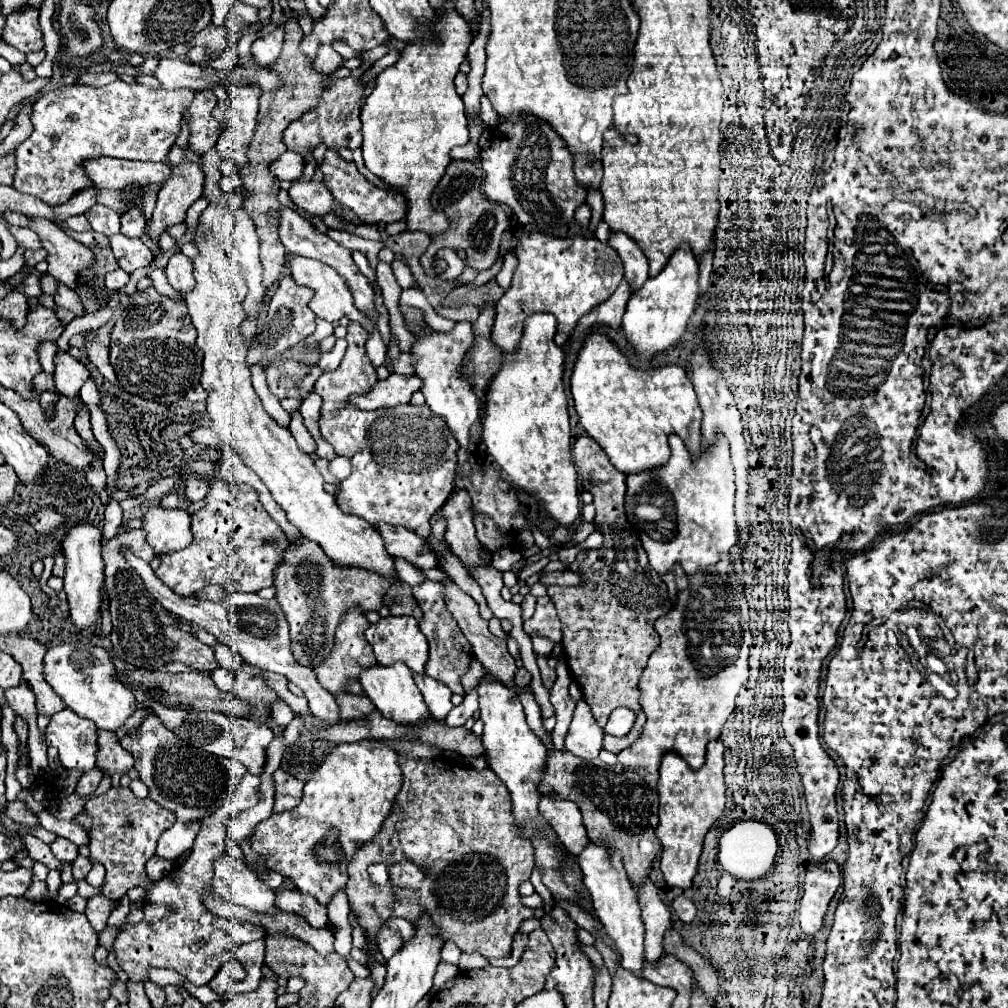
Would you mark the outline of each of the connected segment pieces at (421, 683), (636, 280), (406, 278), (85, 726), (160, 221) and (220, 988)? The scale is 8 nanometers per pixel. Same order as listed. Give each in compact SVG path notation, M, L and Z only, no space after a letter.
M414 675L414 681L416 681L418 689L424 695L424 701L426 701L428 709L430 709L432 719L442 723L446 719L448 711L454 707L450 703L452 691L446 685L442 685L440 681L432 681L432 677L428 677L428 675Z
M612 233L608 245L618 251L624 261L624 279L628 281L632 293L636 293L648 279L648 259L640 247L624 233Z
M395 259L391 264L391 268L402 289L418 288L418 284L407 265Z
M68 707L52 717L46 729L46 743L58 749L66 769L94 769L96 765L96 725Z
M184 149L188 163L172 167L172 177L162 185L156 201L156 209L148 223L148 233L154 243L158 243L160 235L168 231L168 227L178 225L186 219L186 211L190 205L202 197L202 181L204 173L200 169L200 155Z
M232 959L232 961L228 961L228 963L216 973L216 977L208 983L208 987L214 989L216 993L226 993L226 991L230 989L230 985L244 981L244 977L246 977L244 965L242 965L238 959Z

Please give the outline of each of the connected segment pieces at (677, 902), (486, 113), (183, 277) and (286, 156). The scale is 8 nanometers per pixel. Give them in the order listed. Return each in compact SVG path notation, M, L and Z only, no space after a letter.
M680 895L680 897L676 897L676 899L672 901L672 909L676 911L676 915L678 915L678 919L680 919L682 923L690 923L690 921L696 917L696 907L694 907L694 903L692 903L690 899L686 899L684 895Z
M482 97L482 111L480 111L480 117L482 117L486 129L494 129L494 125L498 125L498 113L492 109L492 103L490 103L486 97Z
M176 253L170 257L164 273L166 273L170 285L174 289L178 289L180 293L188 293L196 285L196 279L192 275L192 259L188 259L182 253Z
M286 151L282 153L276 161L270 163L270 173L278 179L278 181L294 181L302 175L304 171L304 161L300 159L302 155Z

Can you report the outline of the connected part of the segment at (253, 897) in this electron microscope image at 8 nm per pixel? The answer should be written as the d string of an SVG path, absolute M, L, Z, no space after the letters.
M222 855L214 863L212 887L222 899L254 913L276 913L276 895L240 859Z

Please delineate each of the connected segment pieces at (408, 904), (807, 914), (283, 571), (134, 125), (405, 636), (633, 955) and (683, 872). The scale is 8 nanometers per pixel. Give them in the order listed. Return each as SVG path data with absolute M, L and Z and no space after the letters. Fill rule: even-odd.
M400 753L400 769L402 789L394 801L392 815L384 821L380 833L358 849L348 865L350 879L346 895L356 921L364 929L366 953L370 961L374 961L378 953L376 935L384 921L390 917L402 917L416 923L420 913L428 913L432 917L432 923L442 933L438 935L442 941L456 943L464 953L480 953L486 959L508 957L514 933L520 929L522 921L534 917L534 909L520 901L518 891L520 883L530 879L534 869L534 847L528 839L518 837L516 833L508 789L490 769L478 771L466 765L444 769L442 759L412 759ZM400 861L412 861L424 871L424 881L420 881L418 889L394 887L390 881L390 865Z
M834 859L808 867L804 879L804 895L800 899L798 909L800 927L806 935L814 935L816 931L820 931L826 909L840 883L842 883L842 871Z
M300 537L296 543L290 543L288 549L284 549L284 557L274 573L274 587L276 587L276 601L284 609L286 621L290 625L290 641L292 641L292 655L302 667L314 669L328 653L332 651L336 629L342 621L342 617L352 609L358 607L366 615L368 611L380 611L382 609L382 593L388 589L388 581L376 577L376 573L368 573L362 569L340 569L332 559L326 557L326 553L316 545L314 541L308 541L306 537Z
M114 81L104 87L66 85L56 91L44 93L32 105L32 135L16 149L16 173L14 189L26 195L34 195L44 203L66 203L76 193L92 187L92 181L84 169L84 161L96 157L124 157L136 161L166 161L172 145L180 135L182 111L192 103L194 91L190 89L158 89L152 91L146 85Z
M386 617L370 625L366 639L374 647L380 665L404 661L412 673L424 673L428 661L428 641L414 617Z
M588 843L586 849L578 855L580 867L584 871L584 883L592 895L594 901L594 913L604 925L608 937L612 939L614 949L620 955L620 965L626 971L632 971L636 977L644 979L642 967L644 967L644 923L640 919L640 905L638 897L628 883L628 877L624 873L622 861L618 853L608 853L602 845Z
M716 739L716 741L708 743L706 763L698 771L688 769L688 765L676 753L668 753L668 757L664 757L664 761L660 765L660 781L658 781L658 797L660 797L658 817L660 817L660 825L656 829L656 837L662 843L660 871L664 873L664 881L668 883L668 887L678 887L678 889L690 889L692 887L692 879L698 871L698 859L700 859L700 853L702 853L704 835L720 819L720 815L724 811L726 787L724 787L724 775L722 775L722 767L724 767L722 753L724 753L724 745L722 745L720 739Z

